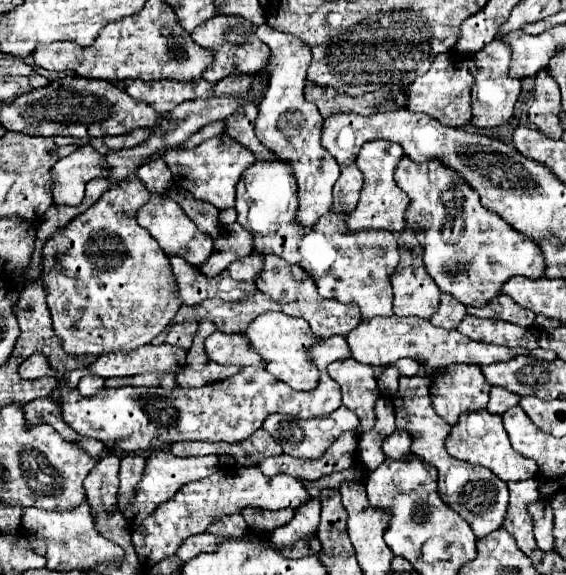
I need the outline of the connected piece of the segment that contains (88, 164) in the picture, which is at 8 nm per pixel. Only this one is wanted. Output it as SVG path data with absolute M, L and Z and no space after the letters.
M82 146L66 158L60 158L50 170L54 204L78 206L84 198L84 186L92 178L106 176L102 156L92 146Z

